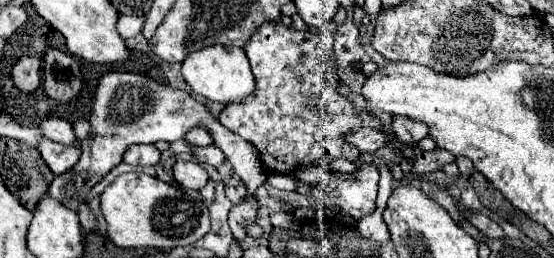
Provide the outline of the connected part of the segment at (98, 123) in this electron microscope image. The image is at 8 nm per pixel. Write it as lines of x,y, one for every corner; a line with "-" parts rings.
106,73
98,79
92,111
90,111
90,135
82,141
82,157
80,161
66,173
54,177
48,193
60,199
70,209
78,209
80,203
86,201
90,189
120,161
124,151
134,144
155,144
158,141
178,141
194,127
204,127
218,149
226,155
226,161
232,163
236,175
246,183
250,191
256,191
266,175
260,169
260,161
256,157
256,149
248,145
244,139
236,137
232,131
224,129
224,125
214,119
208,107
196,101
190,93
154,81
150,77
138,73

